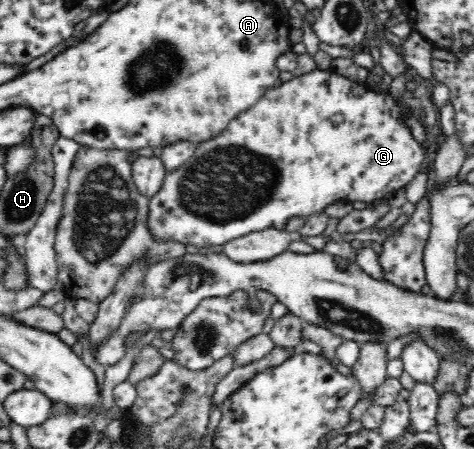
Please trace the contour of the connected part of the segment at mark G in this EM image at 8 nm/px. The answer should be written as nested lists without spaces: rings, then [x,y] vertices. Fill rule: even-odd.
[[[316,69],[304,75],[296,76],[287,83],[282,82],[273,88],[269,88],[261,96],[261,99],[253,104],[253,107],[232,119],[220,134],[198,144],[194,155],[187,160],[187,163],[179,167],[177,171],[168,173],[159,192],[149,198],[148,229],[156,243],[179,243],[185,247],[191,244],[199,249],[223,246],[233,239],[244,237],[249,233],[265,231],[265,229],[283,231],[286,229],[287,222],[292,218],[302,217],[305,219],[323,212],[329,205],[340,200],[349,203],[355,201],[373,203],[377,200],[389,199],[397,189],[407,186],[416,177],[423,164],[423,157],[425,157],[425,144],[413,138],[409,128],[401,122],[399,106],[395,104],[395,100],[391,98],[389,93],[377,93],[368,84],[351,81],[351,79],[331,70]]]

